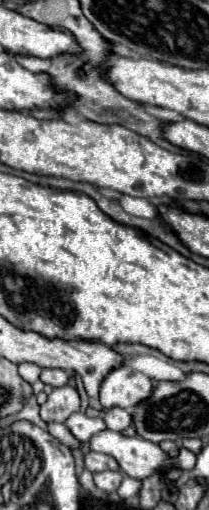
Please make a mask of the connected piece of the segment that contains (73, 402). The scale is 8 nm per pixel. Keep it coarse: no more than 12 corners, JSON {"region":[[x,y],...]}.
{"region":[[73,385],[55,387],[41,405],[43,421],[59,421],[79,411]]}

